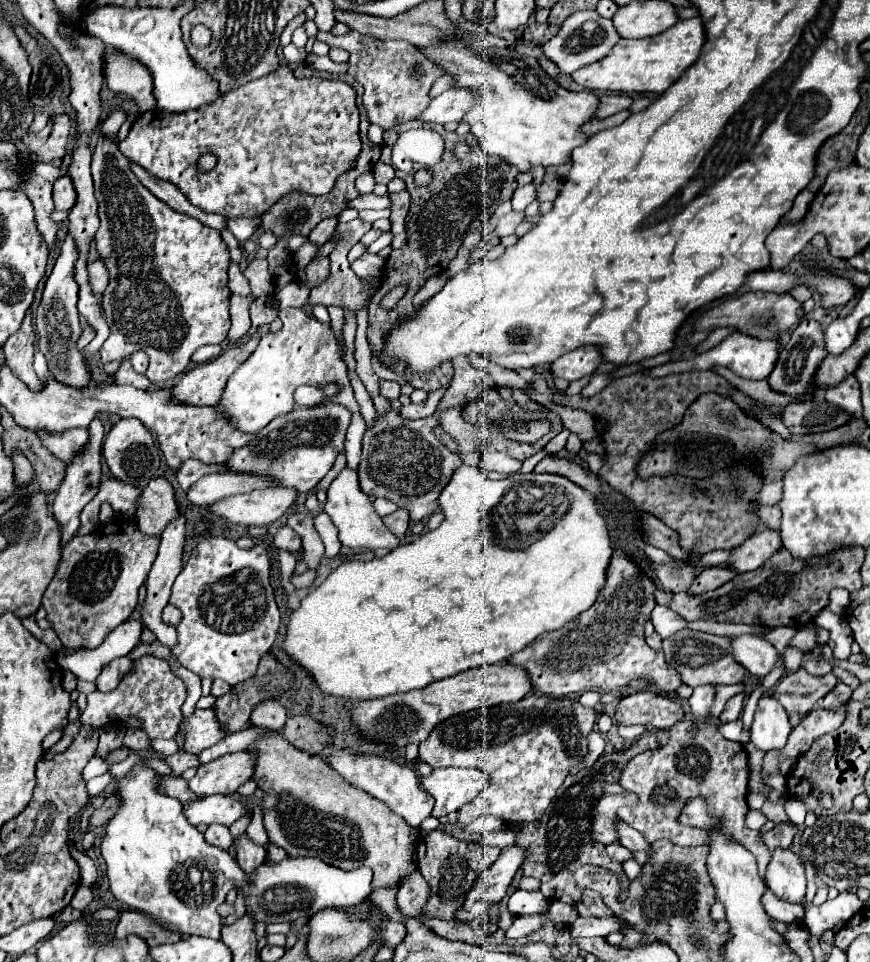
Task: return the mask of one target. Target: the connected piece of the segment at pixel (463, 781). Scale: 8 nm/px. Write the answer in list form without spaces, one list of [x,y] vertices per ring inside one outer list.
[[[438,768],[430,776],[420,778],[422,790],[436,800],[434,818],[442,818],[468,804],[486,782],[486,774],[476,768]]]

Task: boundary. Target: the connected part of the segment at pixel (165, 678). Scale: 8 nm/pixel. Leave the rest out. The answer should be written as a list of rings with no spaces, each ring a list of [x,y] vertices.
[[[142,656],[134,662],[132,672],[112,692],[88,694],[88,708],[82,714],[82,724],[100,728],[124,716],[138,716],[144,722],[144,732],[150,738],[174,738],[182,720],[182,704],[186,700],[186,686],[176,678],[166,660],[156,656]]]

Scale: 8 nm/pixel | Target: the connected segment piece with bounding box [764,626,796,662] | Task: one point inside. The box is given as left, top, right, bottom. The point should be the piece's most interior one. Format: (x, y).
(779, 637)

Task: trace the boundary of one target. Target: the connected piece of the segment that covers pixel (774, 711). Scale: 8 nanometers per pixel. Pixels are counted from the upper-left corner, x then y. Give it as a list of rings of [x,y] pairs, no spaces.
[[[770,694],[758,700],[754,722],[752,722],[752,744],[764,752],[784,748],[792,726],[788,722],[786,710]]]

